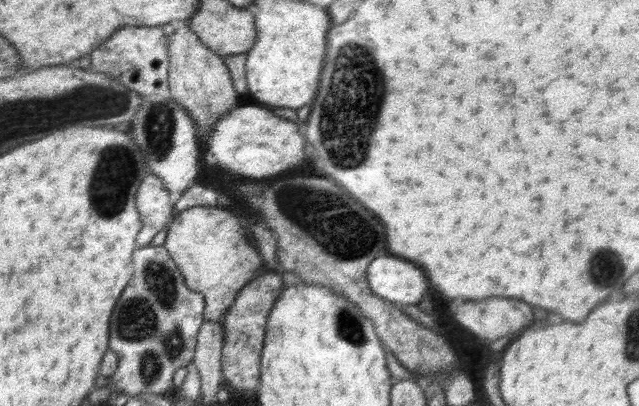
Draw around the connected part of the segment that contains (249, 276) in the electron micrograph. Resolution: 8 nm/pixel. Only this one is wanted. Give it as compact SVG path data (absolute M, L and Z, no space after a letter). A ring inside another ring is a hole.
M194 206L175 213L168 226L167 238L163 245L177 265L177 269L183 274L185 287L204 296L205 321L222 323L241 288L247 286L255 276L259 276L259 273L265 272L265 262L256 242L247 229L243 228L239 218L221 206Z

